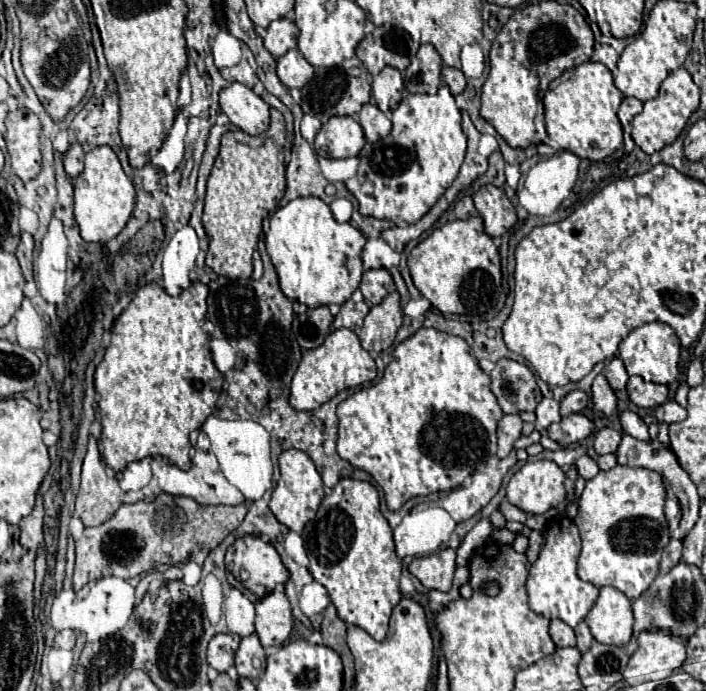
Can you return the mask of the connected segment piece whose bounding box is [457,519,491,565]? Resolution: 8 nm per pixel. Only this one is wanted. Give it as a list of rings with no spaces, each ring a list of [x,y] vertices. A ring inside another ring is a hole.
[[[481,519],[461,541],[461,545],[457,549],[457,565],[467,565],[469,559],[473,557],[473,553],[477,551],[477,547],[481,545],[481,541],[485,541],[485,537],[489,537],[489,535],[491,535],[491,523],[489,523],[489,519]]]

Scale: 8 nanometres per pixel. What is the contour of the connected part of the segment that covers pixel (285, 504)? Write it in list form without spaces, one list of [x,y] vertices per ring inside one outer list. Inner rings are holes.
[[[297,449],[283,451],[279,457],[279,467],[281,467],[281,479],[273,489],[269,507],[279,523],[283,523],[285,527],[289,527],[295,533],[301,533],[303,527],[315,517],[315,513],[325,497],[323,481],[321,481],[319,471],[315,469],[315,463],[309,459],[309,455],[303,451],[297,451]]]

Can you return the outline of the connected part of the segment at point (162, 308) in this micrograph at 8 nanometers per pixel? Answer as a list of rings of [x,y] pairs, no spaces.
[[[195,281],[179,297],[171,297],[161,285],[149,283],[135,293],[127,309],[123,309],[117,319],[105,357],[95,369],[95,391],[103,425],[99,443],[103,447],[105,463],[115,473],[123,471],[133,461],[155,455],[167,457],[179,469],[189,469],[189,433],[191,429],[201,429],[205,419],[213,415],[223,389],[223,375],[213,365],[209,335],[203,331],[206,313],[207,285]]]

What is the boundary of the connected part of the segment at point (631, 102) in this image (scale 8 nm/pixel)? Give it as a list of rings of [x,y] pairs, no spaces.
[[[625,97],[623,103],[621,103],[621,107],[619,107],[619,121],[621,121],[621,125],[623,125],[623,127],[629,127],[629,125],[631,125],[631,119],[633,119],[637,113],[641,113],[641,109],[643,109],[643,103],[641,103],[639,99],[635,99],[635,97]]]

